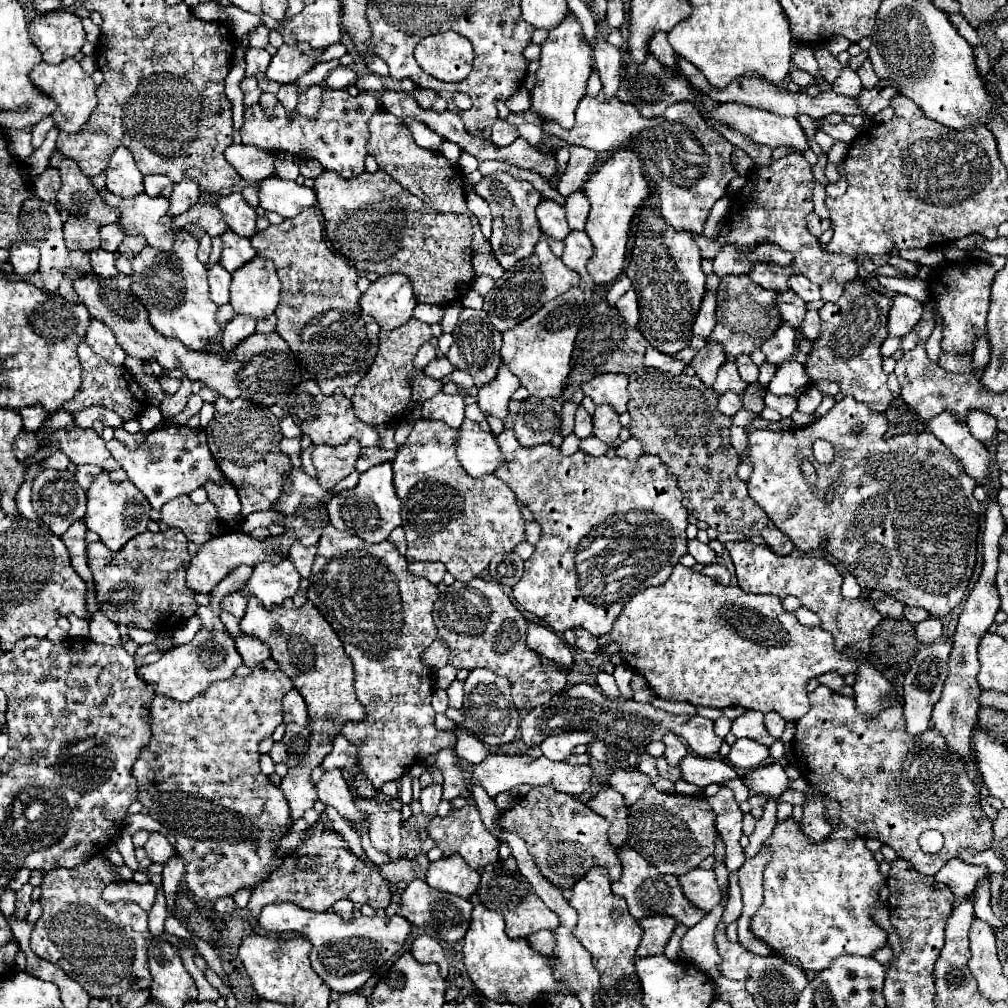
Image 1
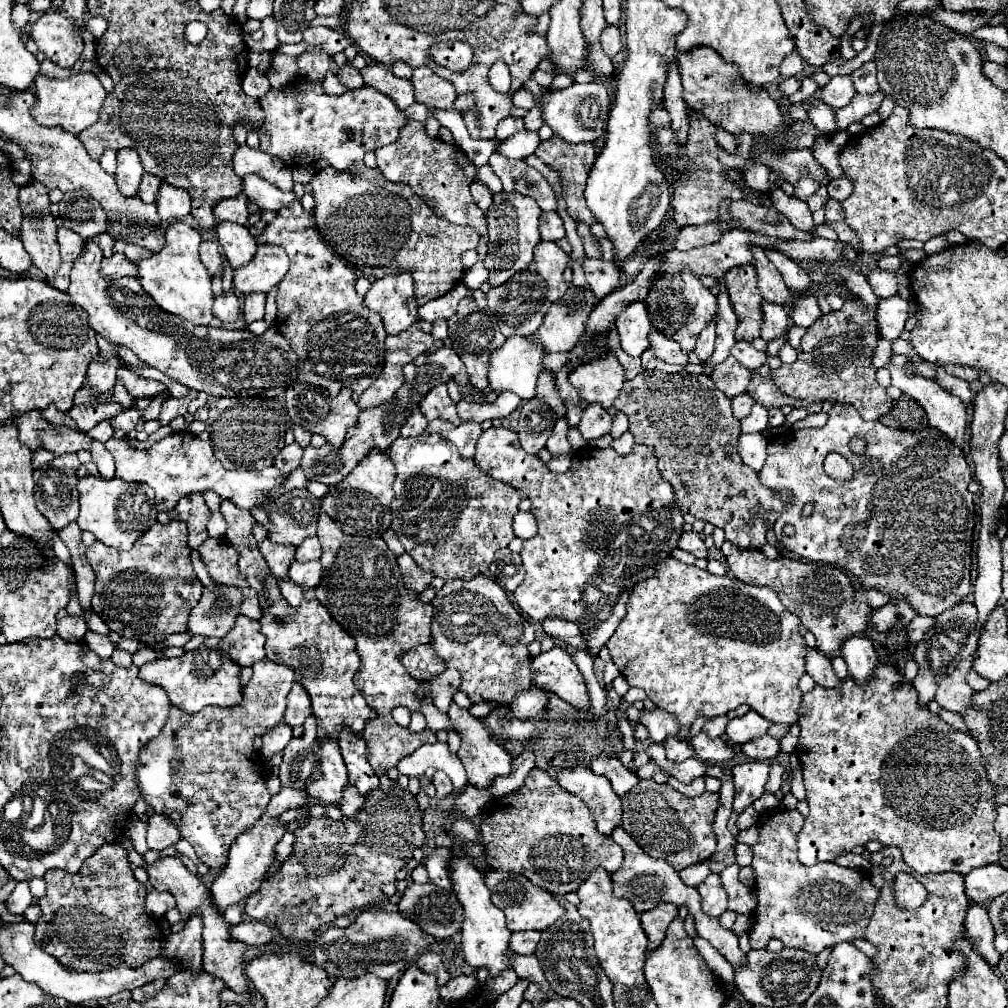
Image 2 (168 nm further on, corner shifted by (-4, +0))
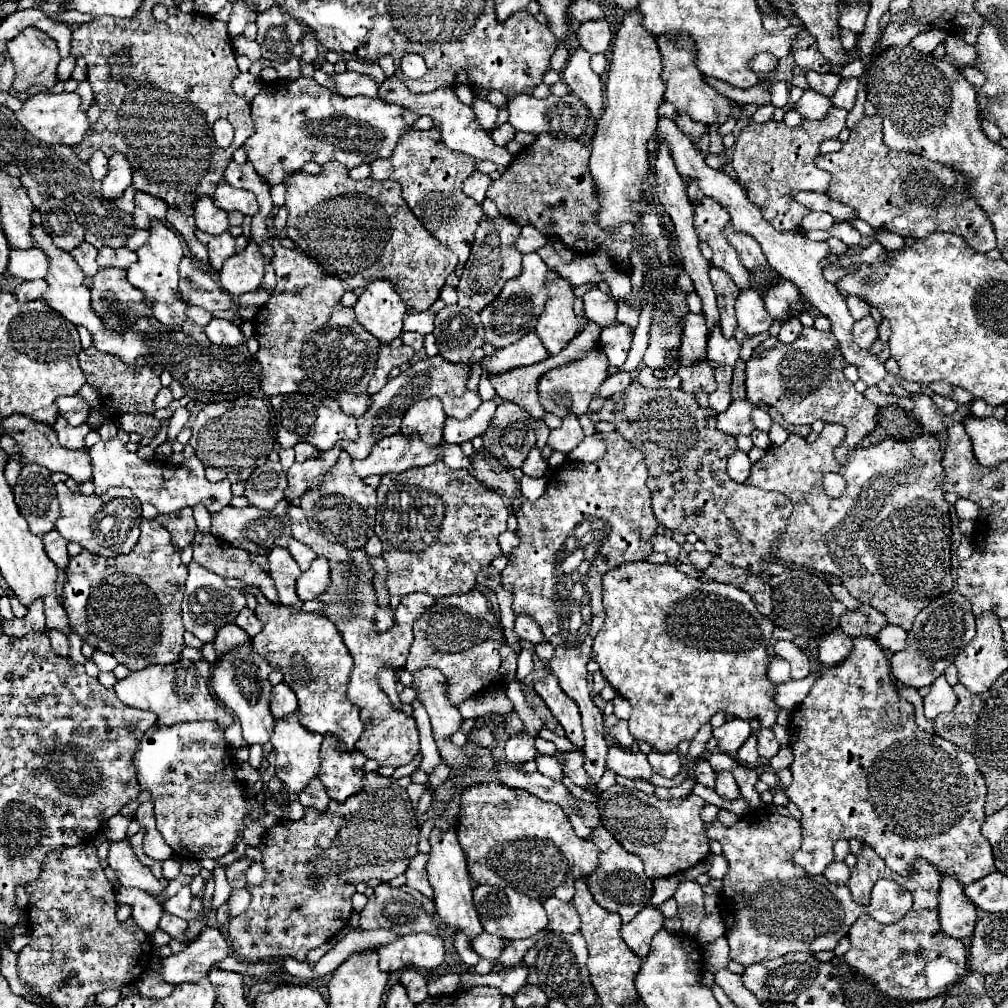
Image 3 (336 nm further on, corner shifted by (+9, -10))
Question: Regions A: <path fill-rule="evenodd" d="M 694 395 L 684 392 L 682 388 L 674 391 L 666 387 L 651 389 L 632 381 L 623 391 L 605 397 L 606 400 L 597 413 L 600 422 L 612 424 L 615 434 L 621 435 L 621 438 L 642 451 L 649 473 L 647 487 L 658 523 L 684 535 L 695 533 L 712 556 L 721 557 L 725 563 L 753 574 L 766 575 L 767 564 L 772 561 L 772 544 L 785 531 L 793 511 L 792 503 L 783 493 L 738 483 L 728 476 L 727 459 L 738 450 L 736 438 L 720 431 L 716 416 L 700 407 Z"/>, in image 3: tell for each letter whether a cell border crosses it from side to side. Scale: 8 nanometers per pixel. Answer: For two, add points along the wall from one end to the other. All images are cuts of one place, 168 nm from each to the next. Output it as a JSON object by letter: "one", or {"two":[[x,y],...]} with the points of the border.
{"A":"one"}

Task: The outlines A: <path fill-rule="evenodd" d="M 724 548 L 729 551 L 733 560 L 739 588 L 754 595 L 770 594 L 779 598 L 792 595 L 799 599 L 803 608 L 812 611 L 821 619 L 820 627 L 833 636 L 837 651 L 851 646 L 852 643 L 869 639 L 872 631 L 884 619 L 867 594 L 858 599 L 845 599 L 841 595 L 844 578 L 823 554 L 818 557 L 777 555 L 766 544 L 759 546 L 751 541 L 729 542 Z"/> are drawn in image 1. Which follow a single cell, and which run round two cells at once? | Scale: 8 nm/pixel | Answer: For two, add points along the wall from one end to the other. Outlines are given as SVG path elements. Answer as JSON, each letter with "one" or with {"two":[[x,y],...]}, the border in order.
{"A":"one"}

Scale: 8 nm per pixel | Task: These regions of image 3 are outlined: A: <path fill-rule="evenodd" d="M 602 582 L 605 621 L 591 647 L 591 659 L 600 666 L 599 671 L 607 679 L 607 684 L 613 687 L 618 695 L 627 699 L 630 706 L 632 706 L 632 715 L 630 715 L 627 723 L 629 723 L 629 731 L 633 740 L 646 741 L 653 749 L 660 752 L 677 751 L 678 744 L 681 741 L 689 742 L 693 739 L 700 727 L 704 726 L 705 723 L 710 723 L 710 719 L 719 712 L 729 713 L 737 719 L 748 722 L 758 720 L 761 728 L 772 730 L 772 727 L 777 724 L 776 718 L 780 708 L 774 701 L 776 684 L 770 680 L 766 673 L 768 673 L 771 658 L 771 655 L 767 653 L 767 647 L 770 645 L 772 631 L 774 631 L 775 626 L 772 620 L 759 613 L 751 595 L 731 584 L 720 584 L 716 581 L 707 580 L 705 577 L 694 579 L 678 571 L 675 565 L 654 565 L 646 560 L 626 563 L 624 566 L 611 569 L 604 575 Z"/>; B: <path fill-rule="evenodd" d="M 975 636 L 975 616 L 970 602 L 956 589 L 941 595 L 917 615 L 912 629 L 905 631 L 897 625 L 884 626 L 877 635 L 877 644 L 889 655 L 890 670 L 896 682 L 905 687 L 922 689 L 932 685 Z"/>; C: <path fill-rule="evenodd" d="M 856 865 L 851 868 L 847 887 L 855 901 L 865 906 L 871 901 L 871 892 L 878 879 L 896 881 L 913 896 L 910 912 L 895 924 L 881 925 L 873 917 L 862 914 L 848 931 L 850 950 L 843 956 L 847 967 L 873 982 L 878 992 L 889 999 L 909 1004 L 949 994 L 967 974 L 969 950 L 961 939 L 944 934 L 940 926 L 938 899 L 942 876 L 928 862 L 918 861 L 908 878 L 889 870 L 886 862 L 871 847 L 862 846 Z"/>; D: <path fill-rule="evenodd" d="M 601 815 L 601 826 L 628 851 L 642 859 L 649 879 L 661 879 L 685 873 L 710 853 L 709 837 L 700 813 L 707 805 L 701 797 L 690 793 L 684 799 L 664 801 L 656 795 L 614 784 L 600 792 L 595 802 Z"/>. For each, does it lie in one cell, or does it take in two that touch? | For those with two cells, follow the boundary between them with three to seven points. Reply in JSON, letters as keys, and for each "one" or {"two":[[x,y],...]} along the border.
{"A":"one","B":{"two":[[908,631],[906,645],[901,650],[890,654]]},"C":"one","D":"one"}

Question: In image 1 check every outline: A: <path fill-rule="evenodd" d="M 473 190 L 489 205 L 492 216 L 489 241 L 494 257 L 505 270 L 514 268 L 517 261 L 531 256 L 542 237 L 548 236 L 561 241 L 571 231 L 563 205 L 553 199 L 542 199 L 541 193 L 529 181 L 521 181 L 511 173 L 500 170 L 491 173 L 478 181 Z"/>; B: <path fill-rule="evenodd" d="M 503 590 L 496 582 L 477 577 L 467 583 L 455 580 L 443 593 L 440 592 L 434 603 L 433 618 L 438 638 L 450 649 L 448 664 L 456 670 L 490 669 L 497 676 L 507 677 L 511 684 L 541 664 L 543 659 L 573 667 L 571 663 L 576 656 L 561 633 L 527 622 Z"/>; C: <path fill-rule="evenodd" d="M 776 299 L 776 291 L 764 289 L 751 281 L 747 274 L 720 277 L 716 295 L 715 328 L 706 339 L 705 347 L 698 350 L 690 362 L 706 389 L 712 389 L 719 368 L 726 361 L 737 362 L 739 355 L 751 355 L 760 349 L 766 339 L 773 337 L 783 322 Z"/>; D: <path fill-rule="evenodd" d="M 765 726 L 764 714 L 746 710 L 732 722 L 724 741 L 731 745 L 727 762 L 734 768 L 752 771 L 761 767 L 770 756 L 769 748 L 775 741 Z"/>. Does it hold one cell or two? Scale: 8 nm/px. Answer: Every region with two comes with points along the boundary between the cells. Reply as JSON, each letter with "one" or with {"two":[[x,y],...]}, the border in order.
{"A":{"two":[[542,199],[536,207],[535,213],[544,236]]},"B":{"two":[[527,622],[525,641],[543,658]]},"C":{"two":[[706,344],[719,343],[726,360]]},"D":{"two":[[731,746],[741,737],[745,737],[756,740],[767,748]]}}

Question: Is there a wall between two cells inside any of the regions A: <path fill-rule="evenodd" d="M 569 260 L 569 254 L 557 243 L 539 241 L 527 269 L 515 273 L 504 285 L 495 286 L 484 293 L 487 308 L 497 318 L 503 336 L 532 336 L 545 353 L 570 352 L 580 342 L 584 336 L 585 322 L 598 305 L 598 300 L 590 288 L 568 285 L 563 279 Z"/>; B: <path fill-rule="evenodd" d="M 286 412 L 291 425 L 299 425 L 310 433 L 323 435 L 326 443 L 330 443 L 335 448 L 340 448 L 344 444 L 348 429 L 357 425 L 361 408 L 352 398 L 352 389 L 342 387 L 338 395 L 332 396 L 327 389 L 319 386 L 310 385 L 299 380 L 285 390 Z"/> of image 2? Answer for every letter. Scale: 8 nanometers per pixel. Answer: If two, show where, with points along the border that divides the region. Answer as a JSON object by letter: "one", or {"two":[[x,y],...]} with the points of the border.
{"A":{"two":[[569,285],[560,298],[546,311],[541,324],[532,335]]},"B":"one"}

